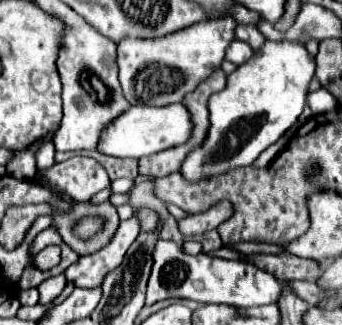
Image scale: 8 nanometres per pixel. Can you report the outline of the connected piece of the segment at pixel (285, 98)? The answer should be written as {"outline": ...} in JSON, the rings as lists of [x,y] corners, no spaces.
{"outline":[[[265,40],[265,44],[227,78],[225,90],[209,98],[211,130],[207,142],[185,158],[181,174],[195,180],[207,178],[209,174],[223,174],[223,170],[235,166],[251,166],[251,162],[301,116],[315,68],[315,56],[305,44],[291,40]]]}

